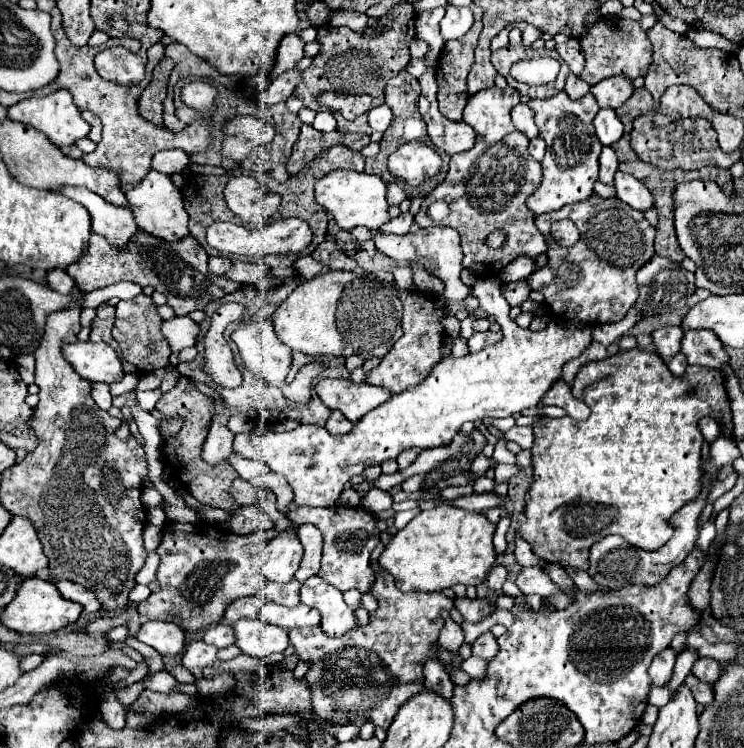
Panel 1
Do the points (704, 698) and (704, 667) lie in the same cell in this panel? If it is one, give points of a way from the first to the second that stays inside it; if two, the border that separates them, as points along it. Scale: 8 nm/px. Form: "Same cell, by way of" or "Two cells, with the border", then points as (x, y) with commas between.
Two cells, with the border (691, 673), (693, 673), (700, 681), (709, 682), (709, 684), (714, 685)

